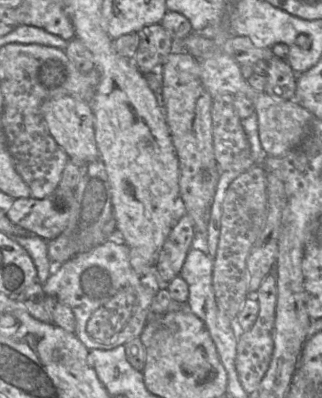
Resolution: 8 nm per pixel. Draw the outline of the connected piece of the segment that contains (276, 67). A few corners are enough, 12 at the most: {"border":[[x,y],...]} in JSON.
{"border":[[284,59],[267,61],[264,92],[294,100],[298,74]]}

